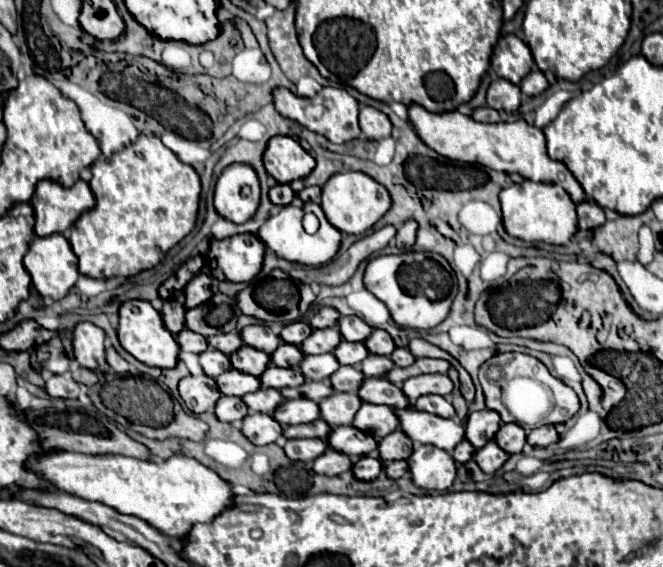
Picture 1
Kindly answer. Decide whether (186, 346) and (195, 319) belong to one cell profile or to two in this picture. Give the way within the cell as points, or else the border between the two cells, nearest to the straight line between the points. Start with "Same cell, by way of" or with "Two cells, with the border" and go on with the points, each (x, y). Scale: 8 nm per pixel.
Two cells, with the border (186, 327), (189, 328), (189, 330), (197, 332), (197, 334), (203, 335), (205, 336), (205, 338), (207, 338)

